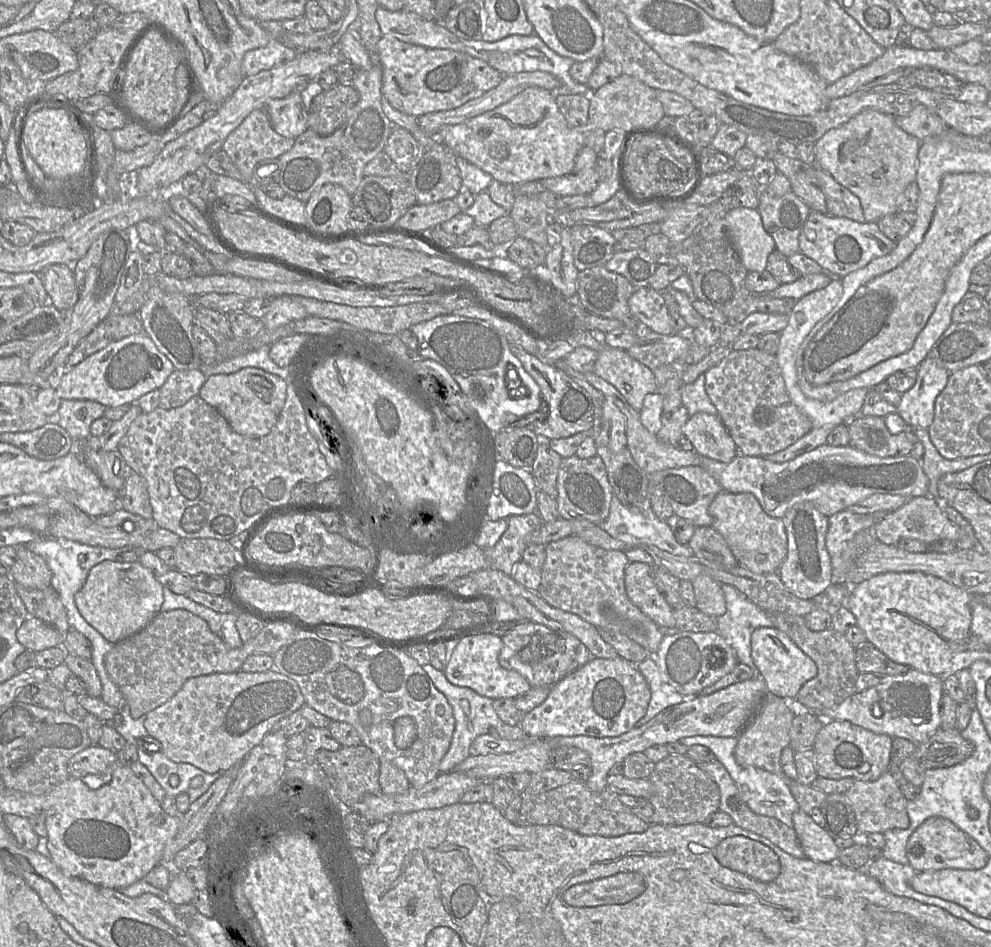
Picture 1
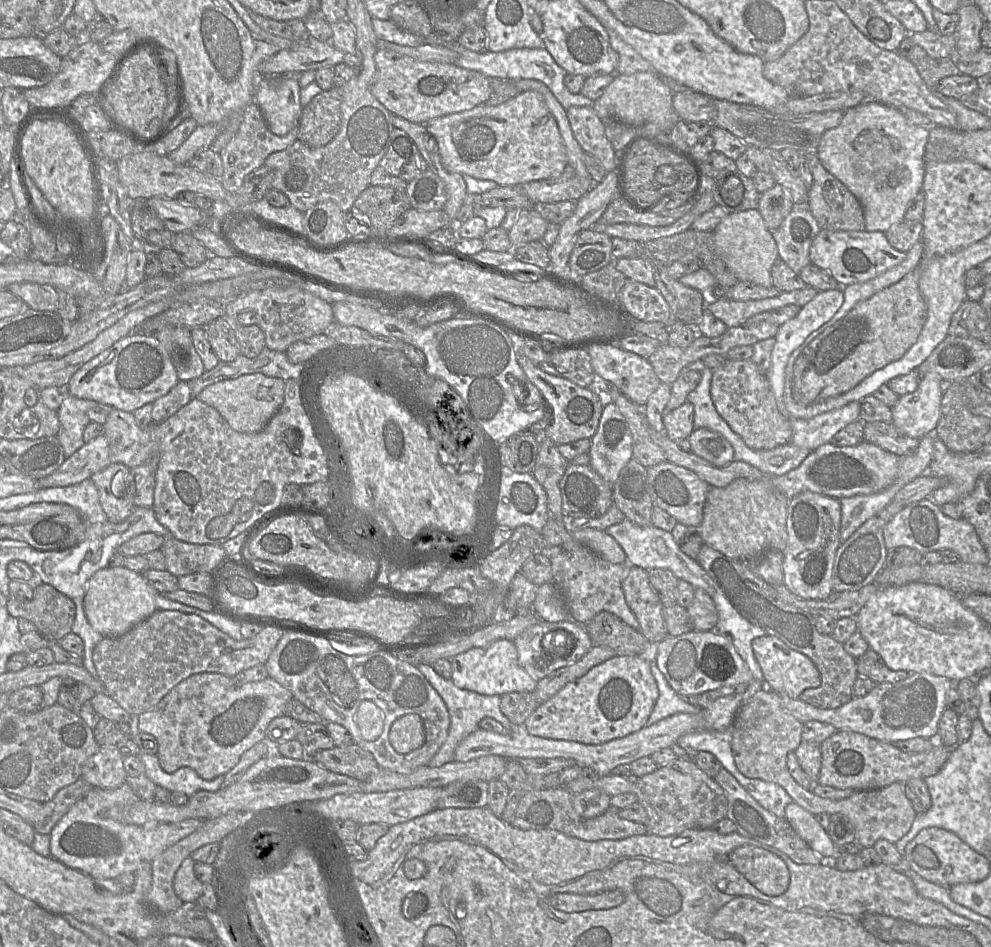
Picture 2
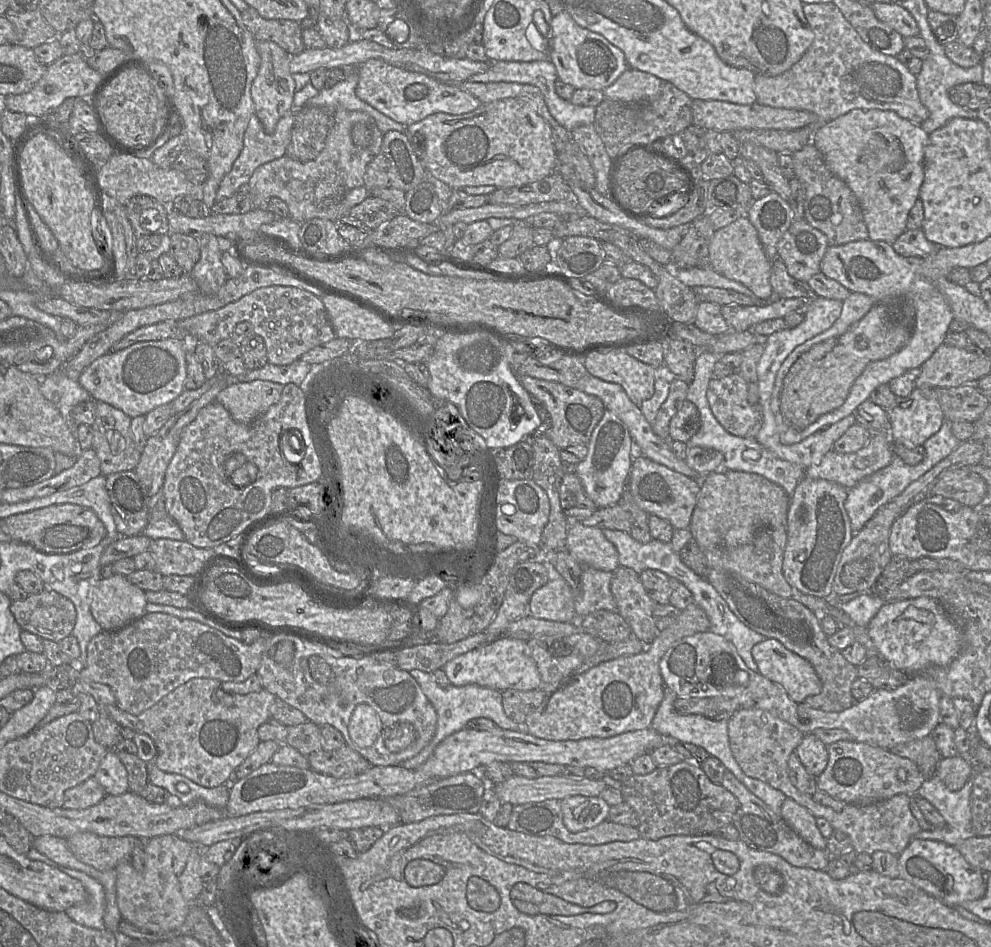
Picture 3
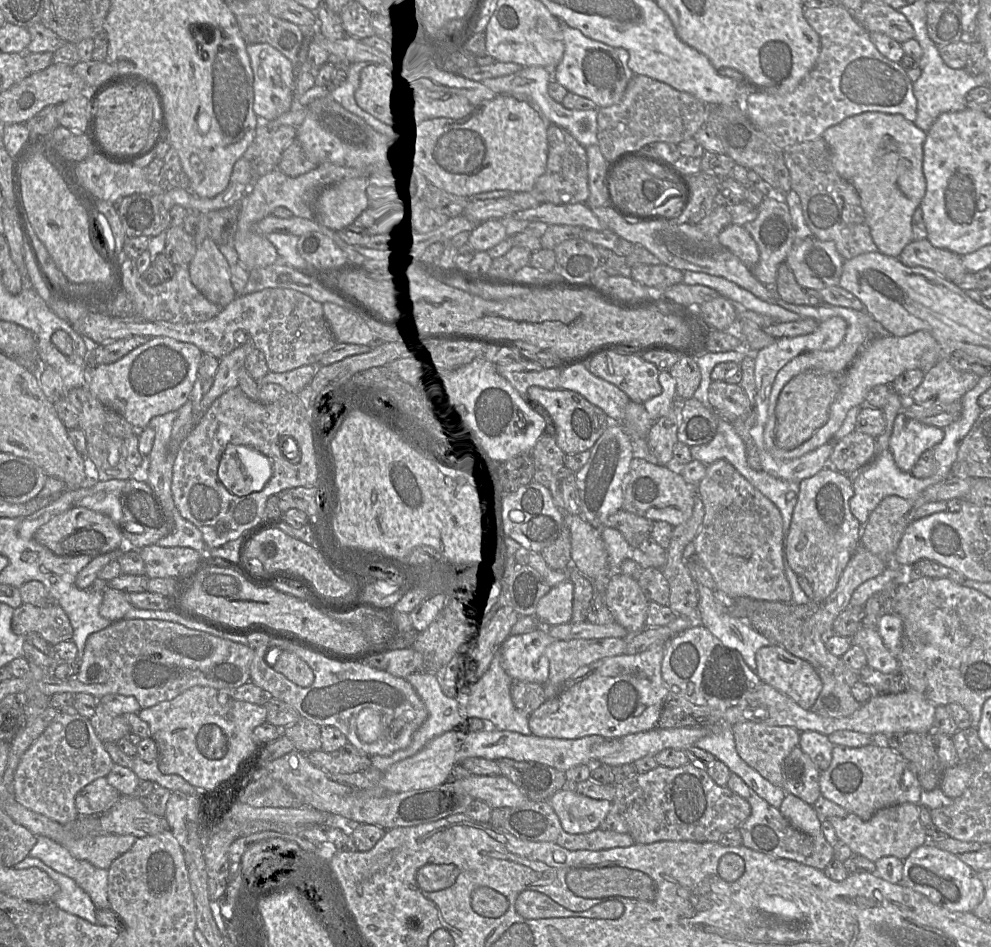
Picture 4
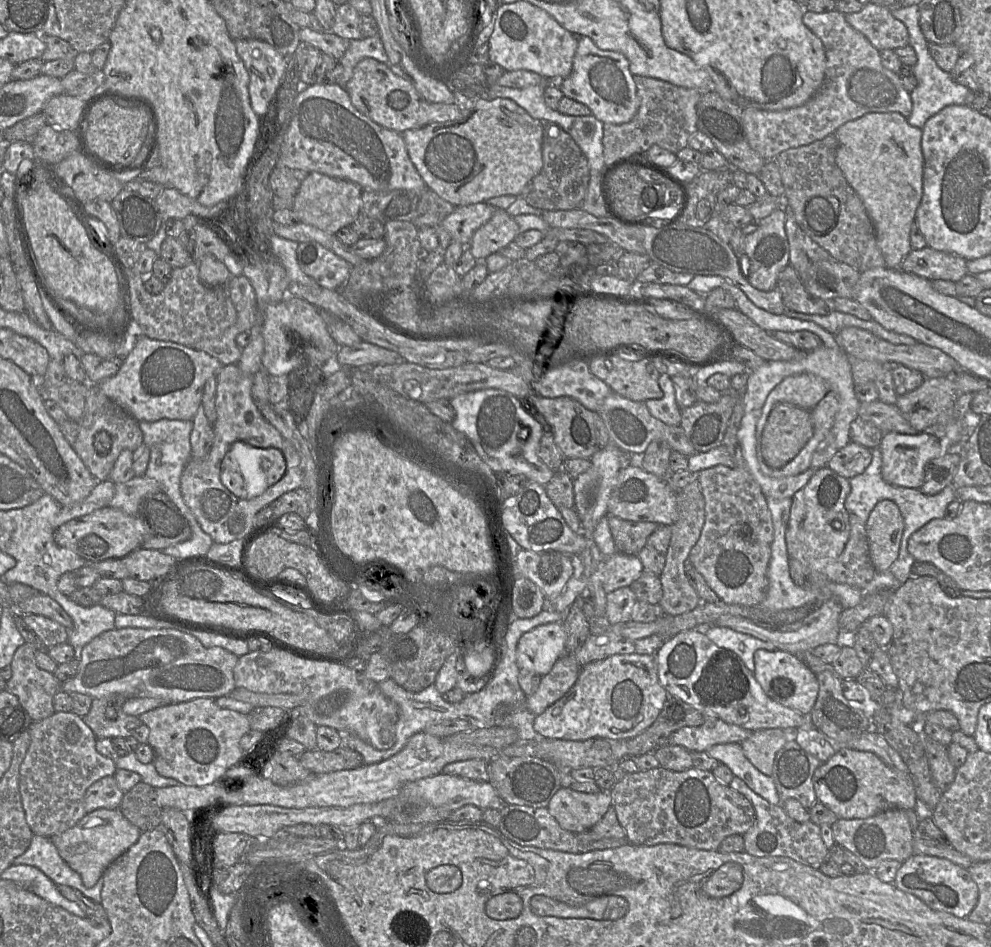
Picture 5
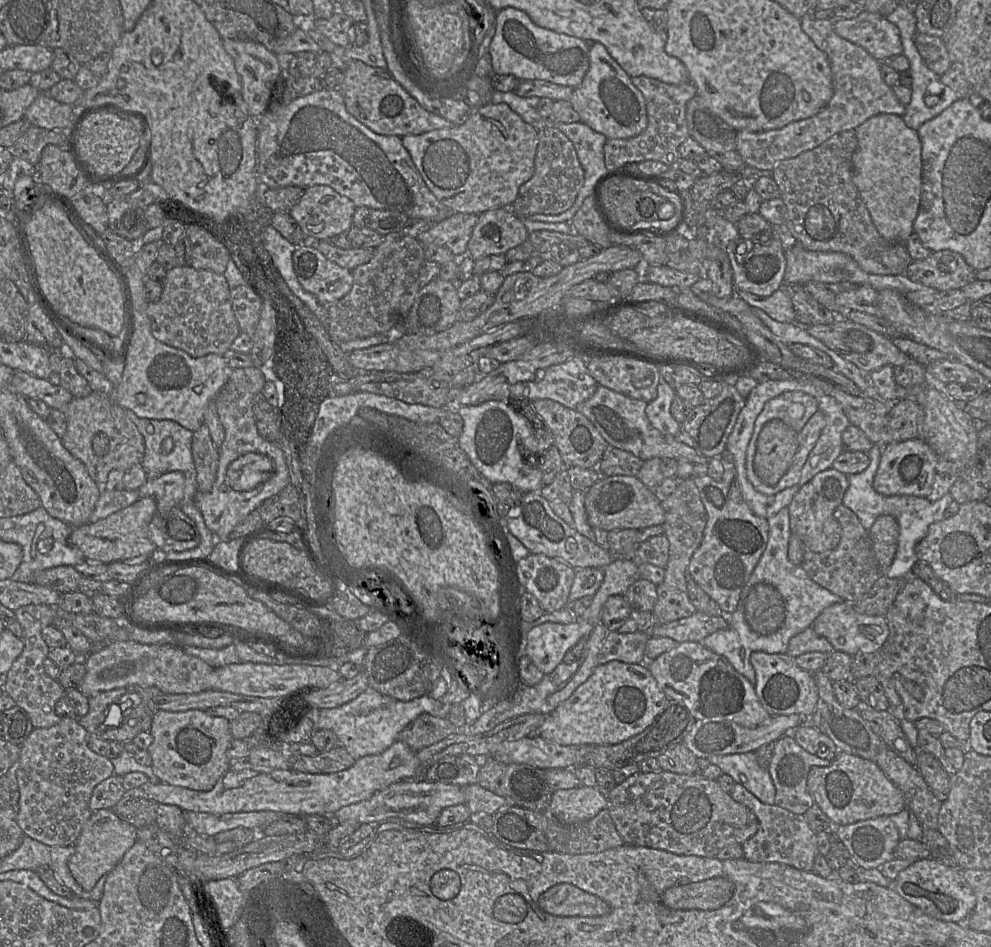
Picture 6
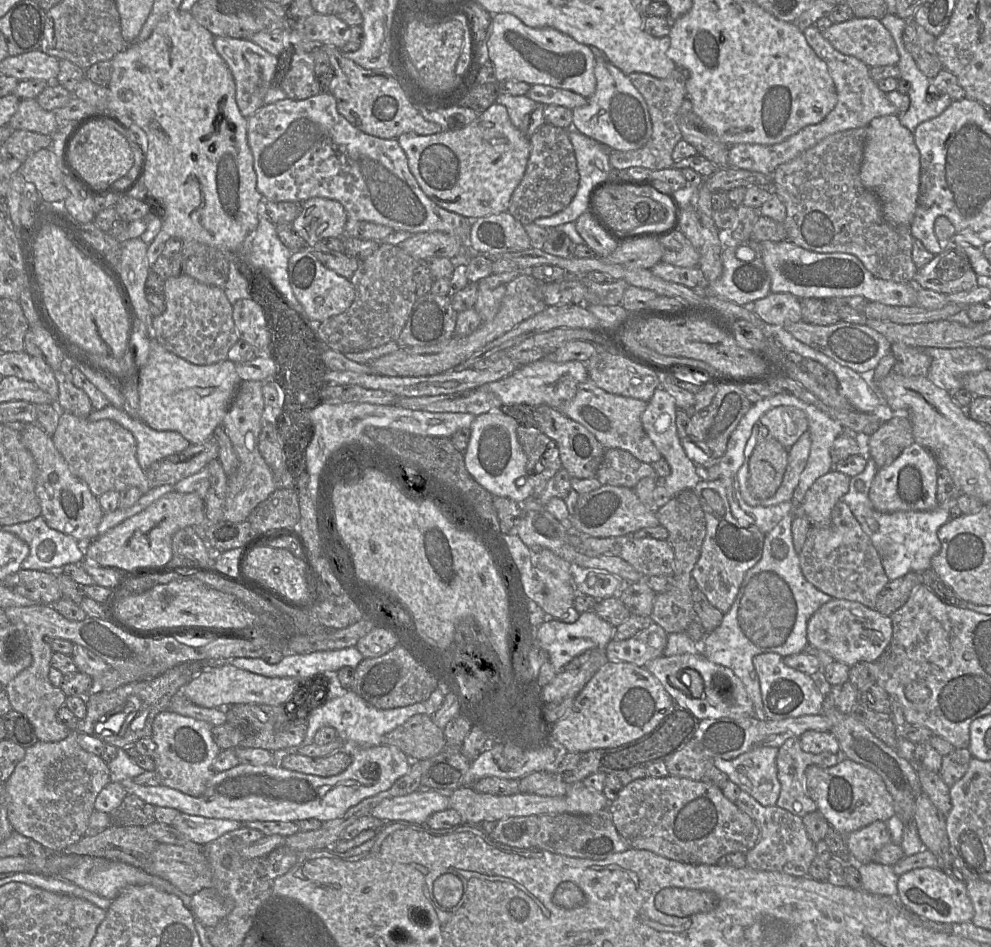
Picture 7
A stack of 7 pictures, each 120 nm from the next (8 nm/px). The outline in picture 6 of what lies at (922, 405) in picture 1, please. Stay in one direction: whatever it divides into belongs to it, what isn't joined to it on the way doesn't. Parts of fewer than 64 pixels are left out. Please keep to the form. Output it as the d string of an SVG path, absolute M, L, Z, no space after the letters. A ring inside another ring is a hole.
M919 437L885 444L882 447L882 456L873 488L883 496L908 495L927 498L932 491L935 468L939 459L935 451Z

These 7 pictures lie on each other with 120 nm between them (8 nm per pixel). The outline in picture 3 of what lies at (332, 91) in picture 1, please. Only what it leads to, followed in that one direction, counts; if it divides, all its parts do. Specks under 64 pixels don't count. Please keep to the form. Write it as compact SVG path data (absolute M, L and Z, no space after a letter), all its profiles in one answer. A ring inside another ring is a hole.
M319 107L295 109L295 121L286 155L299 161L315 159L324 149L332 126L332 114Z

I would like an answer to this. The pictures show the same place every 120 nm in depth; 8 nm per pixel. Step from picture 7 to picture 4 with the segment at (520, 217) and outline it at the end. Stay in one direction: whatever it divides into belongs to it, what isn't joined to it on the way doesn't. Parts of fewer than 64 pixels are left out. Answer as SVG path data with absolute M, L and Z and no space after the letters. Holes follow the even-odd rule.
M551 123L547 128L548 158L546 171L530 191L539 203L557 205L586 203L590 192L586 148L568 131Z

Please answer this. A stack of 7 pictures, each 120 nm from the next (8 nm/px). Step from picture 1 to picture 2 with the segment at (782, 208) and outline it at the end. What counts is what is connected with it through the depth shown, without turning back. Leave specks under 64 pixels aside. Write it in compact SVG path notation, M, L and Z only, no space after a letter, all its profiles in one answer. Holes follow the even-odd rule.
M793 206L778 229L772 233L779 257L796 274L809 263L809 249L820 227L807 206Z

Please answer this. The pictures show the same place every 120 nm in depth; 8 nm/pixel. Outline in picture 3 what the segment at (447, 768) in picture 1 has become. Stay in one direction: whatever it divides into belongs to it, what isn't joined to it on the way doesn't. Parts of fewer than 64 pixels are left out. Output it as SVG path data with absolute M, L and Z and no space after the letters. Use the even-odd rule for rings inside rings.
M418 669L409 671L410 675L420 685L423 693L426 695L437 713L436 731L431 741L413 758L402 762L399 765L405 768L416 770L422 766L433 753L435 748L451 734L465 728L469 721L475 718L491 719L499 728L520 731L522 725L511 720L504 712L502 705L502 692L478 685L454 686L452 684L442 687L434 678L433 672L424 672Z

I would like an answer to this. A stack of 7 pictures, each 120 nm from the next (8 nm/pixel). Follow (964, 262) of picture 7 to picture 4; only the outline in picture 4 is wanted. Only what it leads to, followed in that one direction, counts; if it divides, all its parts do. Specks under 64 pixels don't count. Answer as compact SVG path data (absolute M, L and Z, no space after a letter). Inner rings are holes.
M912 240L902 250L899 261L908 267L924 267L947 280L955 280L967 271L961 256L947 249L934 247L929 240Z

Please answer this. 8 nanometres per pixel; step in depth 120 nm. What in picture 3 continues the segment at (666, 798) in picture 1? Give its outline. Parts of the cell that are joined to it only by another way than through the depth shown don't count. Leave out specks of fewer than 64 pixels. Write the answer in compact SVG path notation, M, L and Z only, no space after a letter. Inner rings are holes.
M683 760L677 764L656 767L646 775L633 774L618 786L624 803L637 813L640 838L648 840L674 835L714 834L732 823L739 808L737 798L730 791L721 784L711 782L696 763Z

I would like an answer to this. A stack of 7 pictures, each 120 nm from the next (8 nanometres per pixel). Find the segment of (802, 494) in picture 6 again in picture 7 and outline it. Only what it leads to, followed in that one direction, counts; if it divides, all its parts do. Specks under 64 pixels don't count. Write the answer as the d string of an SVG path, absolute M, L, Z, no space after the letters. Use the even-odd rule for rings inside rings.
M834 468L819 477L807 490L799 509L812 526L825 526L831 521L831 513L849 490L850 477Z

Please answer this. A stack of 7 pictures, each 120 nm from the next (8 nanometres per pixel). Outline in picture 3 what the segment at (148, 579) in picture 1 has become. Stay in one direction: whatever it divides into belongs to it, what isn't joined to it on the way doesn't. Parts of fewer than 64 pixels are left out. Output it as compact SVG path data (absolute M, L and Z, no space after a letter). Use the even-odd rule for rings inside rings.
M114 574L101 579L95 587L90 604L91 613L102 631L116 631L146 614L145 592L128 581L126 576Z

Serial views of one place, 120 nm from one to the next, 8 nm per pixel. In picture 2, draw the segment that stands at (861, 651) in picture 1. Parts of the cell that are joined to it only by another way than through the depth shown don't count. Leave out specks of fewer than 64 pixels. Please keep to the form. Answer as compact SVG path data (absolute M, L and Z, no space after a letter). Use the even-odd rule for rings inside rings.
M872 648L856 659L858 675L869 678L875 683L896 683L906 679L910 673L907 671L891 670L883 658Z

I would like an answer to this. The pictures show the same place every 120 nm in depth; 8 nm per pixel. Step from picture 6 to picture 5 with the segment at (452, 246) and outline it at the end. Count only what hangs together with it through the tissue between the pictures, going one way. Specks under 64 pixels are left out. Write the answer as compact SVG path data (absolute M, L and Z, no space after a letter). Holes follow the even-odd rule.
M487 203L459 206L440 225L450 234L452 241L466 246L475 231L491 219L496 209Z

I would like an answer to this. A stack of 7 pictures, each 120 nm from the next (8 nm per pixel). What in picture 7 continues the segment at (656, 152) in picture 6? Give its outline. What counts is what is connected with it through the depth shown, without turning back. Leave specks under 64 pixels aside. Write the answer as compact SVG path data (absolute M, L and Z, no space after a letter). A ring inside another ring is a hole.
M676 68L665 79L639 72L629 74L628 78L647 103L652 122L652 135L647 144L640 149L629 151L611 150L609 153L611 168L614 170L627 170L631 167L643 167L650 170L672 168L675 163L672 152L676 144L682 140L682 134L677 124L677 113L687 97L686 73Z

